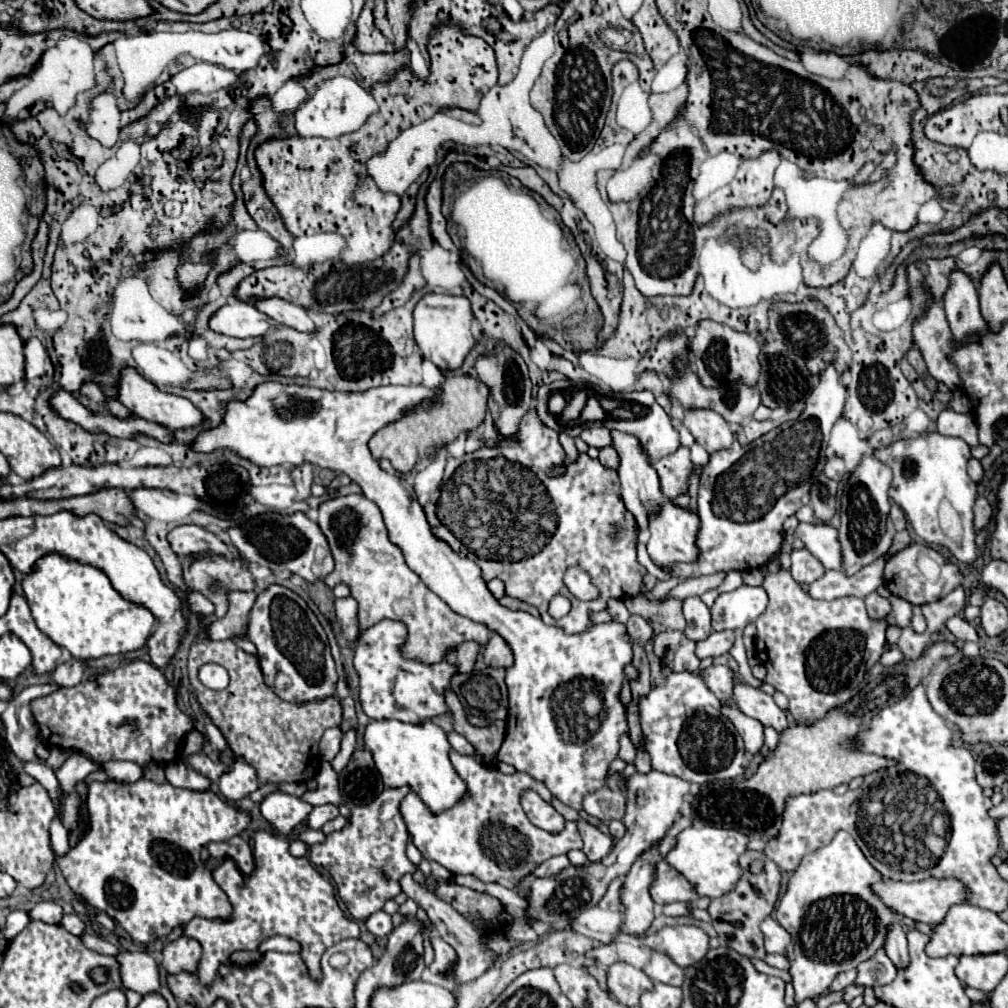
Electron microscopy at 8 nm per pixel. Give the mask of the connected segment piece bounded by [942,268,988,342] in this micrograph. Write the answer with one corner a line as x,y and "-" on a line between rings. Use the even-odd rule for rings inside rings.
954,268
950,272
948,290
942,302
944,302
944,310
948,314
948,322
956,342
960,342
964,334
972,334
972,332
984,334
984,330
988,330
980,314
974,280
964,270

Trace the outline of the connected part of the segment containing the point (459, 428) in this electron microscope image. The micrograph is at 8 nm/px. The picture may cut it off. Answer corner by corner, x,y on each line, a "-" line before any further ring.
450,376
444,378
444,382
438,386
440,394
436,402
424,400
418,406
406,410
400,420
390,422
388,426
380,428
372,438
370,438
370,450
374,458
388,458
392,466
398,472
410,472
416,464
418,454
422,454
428,446
442,446
458,438
462,432
474,430
478,424
482,424
484,414
486,414
486,400
488,400
488,386
470,376

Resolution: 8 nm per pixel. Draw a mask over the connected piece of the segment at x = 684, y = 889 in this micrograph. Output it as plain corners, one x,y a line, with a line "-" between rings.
664,858
656,864
654,880
650,886
650,896
656,904
694,902
698,898
698,894
692,890
692,884
686,882
686,878
678,870
668,866

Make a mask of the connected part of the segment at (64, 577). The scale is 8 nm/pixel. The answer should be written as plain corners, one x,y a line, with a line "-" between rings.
58,552
44,554
34,564
32,572
24,576
22,588
28,600
28,606
32,610
32,616
36,620
36,626
46,636
50,636
58,646
70,650
70,654
78,660
92,660
104,654
120,654
120,652
138,650
146,644
146,638
150,636
154,628
154,614
142,604
130,602
118,590
114,590
108,576
100,568
90,566
90,564
80,564
78,560
70,560

